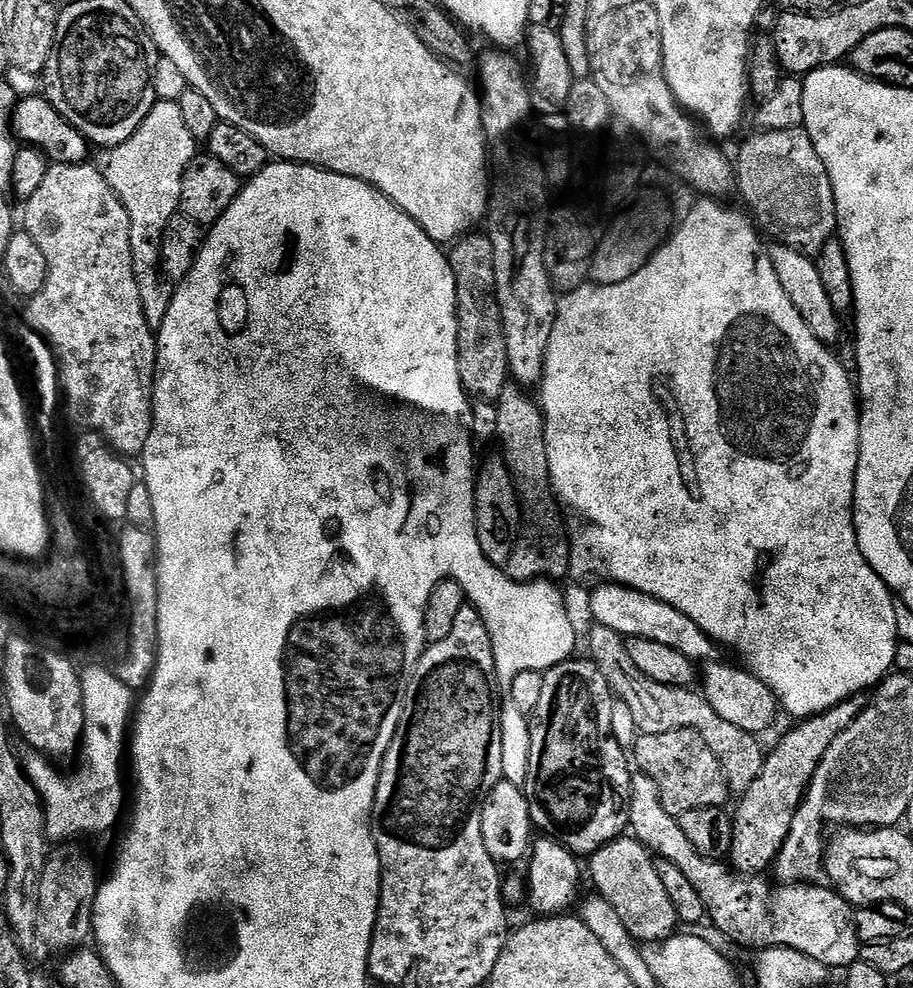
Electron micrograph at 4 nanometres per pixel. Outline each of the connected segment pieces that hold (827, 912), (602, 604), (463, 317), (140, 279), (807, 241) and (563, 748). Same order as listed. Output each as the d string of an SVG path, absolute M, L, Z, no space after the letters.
M643 774L633 775L633 790L630 794L629 804L630 832L640 843L645 844L649 852L662 859L668 859L678 866L686 878L690 880L698 895L705 903L707 919L724 936L733 936L736 940L753 940L757 944L757 949L763 950L774 947L794 948L796 951L808 955L812 959L825 965L829 970L835 968L843 969L845 966L853 964L860 959L860 945L862 943L856 934L856 925L850 919L849 909L846 903L831 886L825 886L820 882L809 882L807 884L786 884L781 883L780 888L771 888L764 881L763 875L741 875L737 874L727 863L711 860L698 850L694 850L690 838L686 838L685 831L682 830L679 819L662 806L658 786L654 784L654 778Z
M600 582L595 586L597 588L590 592L590 616L595 623L610 626L619 636L625 638L650 638L654 642L663 642L673 650L686 654L686 658L694 662L708 662L717 655L716 641L701 630L698 622L690 622L690 618L686 618L682 610L674 610L674 606L650 594L639 592L637 588L607 582Z
M486 234L460 237L447 253L456 283L456 309L458 310L458 366L464 390L469 397L485 396L495 401L510 383L506 334L502 326L500 303L496 297L496 271L494 246Z
M157 100L131 138L107 153L108 165L102 168L104 177L126 206L126 214L130 218L134 274L142 294L146 322L153 330L162 326L166 310L170 310L174 291L173 285L162 279L160 251L164 245L164 232L169 222L180 212L182 178L196 155L198 141L186 126L179 103L175 100Z
M803 127L790 130L770 130L769 132L760 130L755 134L757 136L750 137L741 146L740 157L735 157L734 160L738 177L738 192L739 195L744 195L744 200L748 203L747 211L751 213L755 223L765 233L768 231L773 236L771 238L773 241L782 243L795 252L819 253L825 244L837 235L836 203L830 174L826 170L822 158L818 158L818 150L814 146L810 134L805 132Z
M562 663L544 673L542 699L538 701L538 710L530 714L530 770L523 789L533 825L539 831L541 828L545 837L559 840L577 857L588 858L602 845L620 839L628 826L624 823L624 812L615 811L613 803L606 802L605 808L598 808L604 780L600 769L602 745L600 732L596 729L596 708L592 705L592 692L588 689L587 682L568 667L567 663Z

